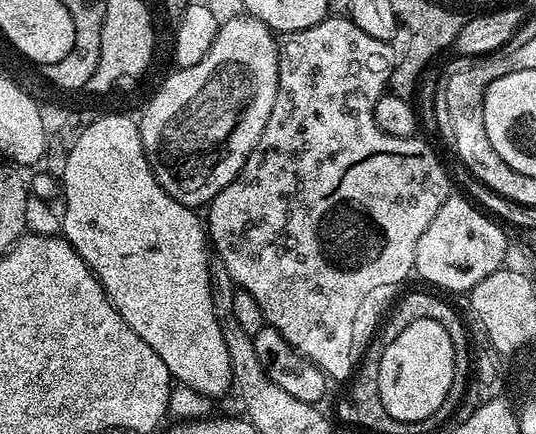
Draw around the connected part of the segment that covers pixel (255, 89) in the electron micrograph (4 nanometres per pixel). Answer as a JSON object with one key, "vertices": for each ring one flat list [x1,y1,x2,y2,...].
{"vertices":[[240,16,231,18,226,25,224,22,218,28,215,43,211,43,211,51,207,51,207,55,203,55,203,59,199,59,199,63,195,63,186,69,174,68,174,73,170,77,166,76,164,78,162,87,150,97,149,105,143,110,139,120,141,142,145,148,149,165,157,177,157,182,161,184,163,191,167,191,167,195,171,195,179,203,190,207,208,206,209,202,215,199,215,195,219,195,219,191,223,191,223,187,227,187,227,183,231,183,237,178,243,163,247,163,247,155,251,155,255,143,259,143,259,139,263,135,263,127,267,127,267,115,271,115,271,107,275,107,279,45,276,40,273,42,273,37,275,38,274,30,270,29,268,25,264,25,258,17]]}

